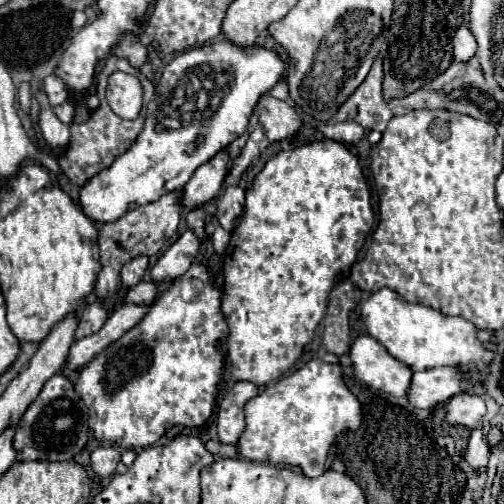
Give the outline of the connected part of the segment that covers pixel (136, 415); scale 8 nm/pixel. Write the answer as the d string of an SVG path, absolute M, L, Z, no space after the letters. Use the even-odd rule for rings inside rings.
M193 263L187 273L175 279L171 287L153 301L147 315L135 327L123 333L123 337L113 341L81 369L75 391L89 407L89 427L97 441L139 449L153 445L173 425L203 427L209 421L223 375L223 355L217 353L215 343L221 337L227 337L227 323L219 305L221 291L209 283L205 265Z

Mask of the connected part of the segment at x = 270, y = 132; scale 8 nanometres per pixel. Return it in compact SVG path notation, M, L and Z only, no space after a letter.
M265 95L259 101L257 111L259 111L259 121L263 125L263 131L269 143L295 137L303 125L295 107L291 107L285 101L273 99L271 95Z

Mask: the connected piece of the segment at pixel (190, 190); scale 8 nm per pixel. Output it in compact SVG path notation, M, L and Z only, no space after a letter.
M219 151L215 157L211 157L211 161L203 163L193 173L191 181L187 181L187 185L183 187L183 205L187 205L187 209L205 205L219 195L219 189L223 187L229 171L229 161L229 153Z

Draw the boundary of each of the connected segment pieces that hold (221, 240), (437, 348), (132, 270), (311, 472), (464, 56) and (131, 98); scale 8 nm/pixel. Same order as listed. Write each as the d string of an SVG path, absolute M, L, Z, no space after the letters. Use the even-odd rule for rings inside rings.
M217 227L211 239L213 239L213 247L215 247L215 251L217 251L217 253L223 253L225 247L227 247L227 243L229 243L229 233L227 233L223 227Z
M381 289L363 303L361 321L373 339L377 339L395 359L411 365L413 371L441 365L465 365L469 369L477 369L493 359L493 353L475 337L477 329L469 321L463 321L461 317L443 317L431 307L407 303L391 289Z
M139 255L139 257L133 257L129 263L123 265L121 269L121 281L125 287L131 287L131 285L137 285L145 271L147 271L147 265L149 265L149 259L145 255Z
M311 359L289 377L281 377L265 387L261 395L245 405L247 427L237 443L243 459L271 465L299 467L309 479L323 475L327 453L337 433L361 425L361 405L345 387L339 365Z
M465 25L457 29L451 43L453 43L455 61L469 61L477 53L477 41L475 41L473 33L469 31L469 27L465 27Z
M115 71L109 77L107 101L109 101L115 115L119 115L123 119L139 117L141 97L143 97L143 89L141 89L137 77L119 73L119 71Z

